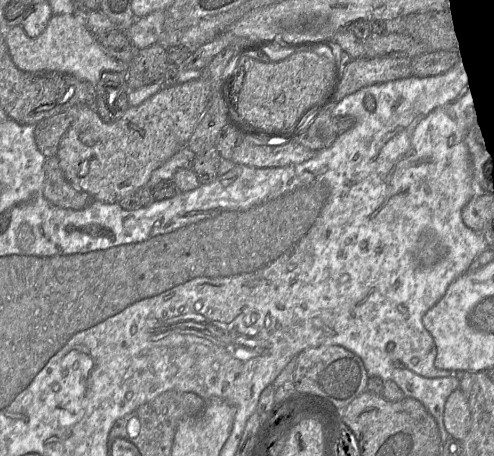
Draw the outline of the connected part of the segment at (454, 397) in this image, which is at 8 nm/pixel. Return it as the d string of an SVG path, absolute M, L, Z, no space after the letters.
M460 388L452 392L446 401L444 425L451 437L456 440L463 440L470 431L470 406L466 395Z

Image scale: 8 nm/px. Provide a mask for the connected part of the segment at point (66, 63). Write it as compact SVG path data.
M73 14L52 15L45 30L37 37L28 36L21 26L14 26L5 32L10 56L25 72L58 71L97 84L103 72L125 73L129 62L122 62L109 56L97 42L96 37Z

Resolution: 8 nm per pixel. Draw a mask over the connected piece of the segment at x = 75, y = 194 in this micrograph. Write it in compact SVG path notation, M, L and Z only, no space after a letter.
M48 157L45 160L43 195L51 204L64 209L84 210L95 202L91 195L77 189L66 179L57 157Z

